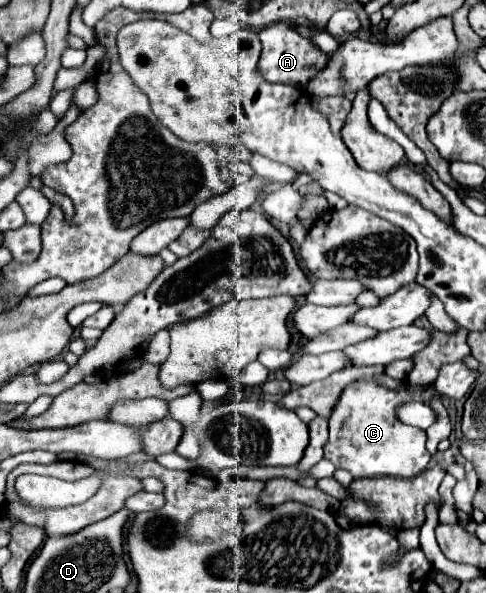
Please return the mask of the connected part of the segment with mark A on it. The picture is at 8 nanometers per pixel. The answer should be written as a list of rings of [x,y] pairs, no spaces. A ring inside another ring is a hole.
[[[275,23],[275,25],[265,27],[259,33],[259,39],[263,43],[259,67],[265,73],[265,79],[269,83],[283,83],[283,85],[291,85],[305,91],[311,77],[321,73],[329,63],[329,53],[321,51],[311,39],[301,37],[289,23]]]

